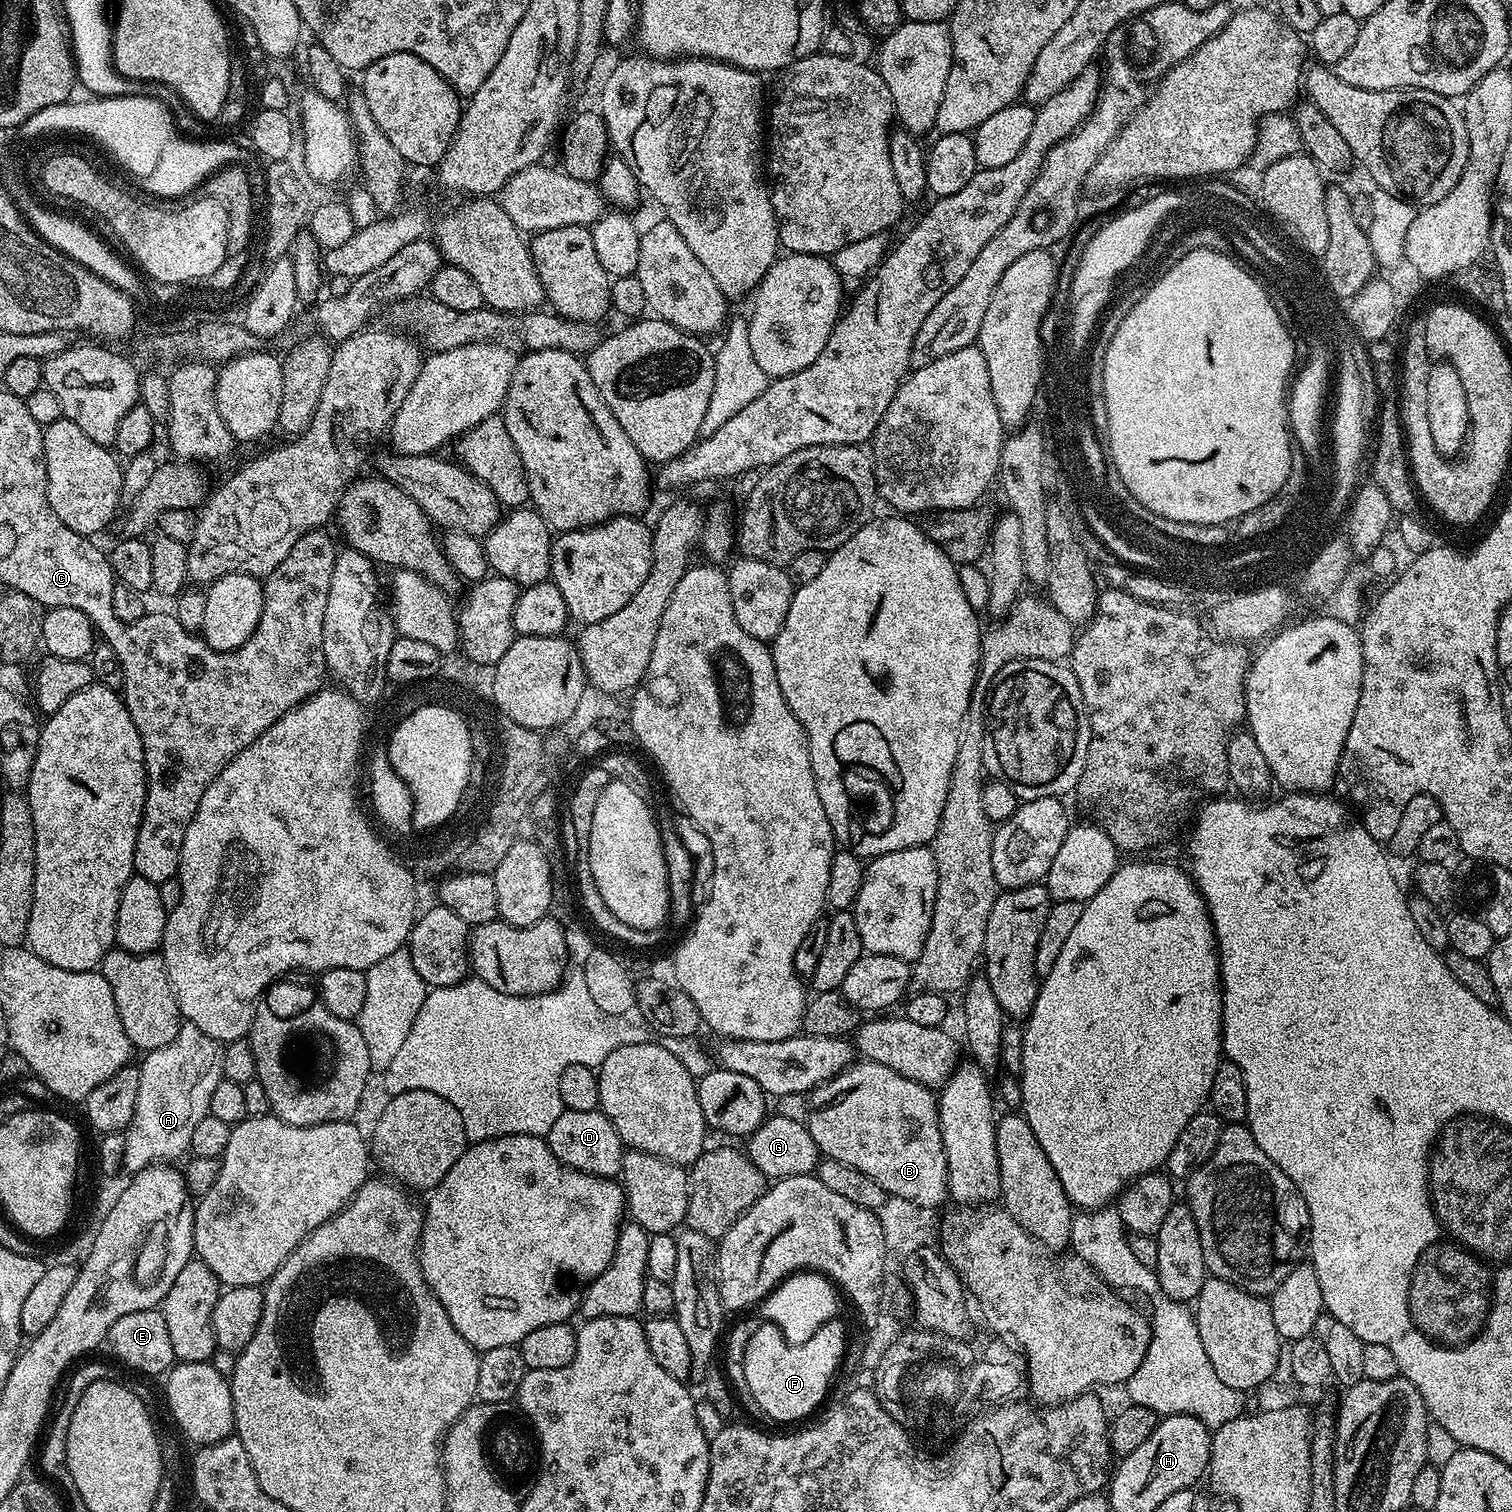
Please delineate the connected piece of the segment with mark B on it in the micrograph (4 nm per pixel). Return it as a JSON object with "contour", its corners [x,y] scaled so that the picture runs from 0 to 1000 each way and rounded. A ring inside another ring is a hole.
{"contour":[[[566,702],[548,716],[543,717],[536,723],[536,727],[540,730],[550,730],[543,735],[537,733],[533,739],[538,755],[547,767],[557,769],[565,774],[570,774],[570,776],[575,776],[575,779],[583,784],[585,790],[599,792],[604,795],[606,799],[617,800],[624,794],[628,793],[627,769],[622,749],[622,733],[617,720],[612,720],[583,704]],[[553,722],[561,723],[556,728]]]}

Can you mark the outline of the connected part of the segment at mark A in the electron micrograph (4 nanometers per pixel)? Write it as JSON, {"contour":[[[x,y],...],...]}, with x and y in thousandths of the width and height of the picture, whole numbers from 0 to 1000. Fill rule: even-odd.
{"contour":[[[124,676],[120,677],[119,681],[116,685],[114,689],[112,689],[112,692],[106,692],[104,694],[102,694],[97,696],[95,700],[95,702],[92,704],[93,712],[92,712],[92,720],[91,720],[91,729],[89,729],[89,737],[85,743],[85,745],[82,748],[83,759],[81,761],[81,772],[85,772],[85,776],[89,776],[93,775],[99,770],[114,769],[115,766],[119,765],[122,762],[122,763],[126,761],[126,752],[128,750],[128,745],[134,741],[135,738],[138,737],[139,731],[139,726],[142,722],[142,720],[144,716],[147,714],[147,708],[147,700],[148,699],[147,690],[142,687],[139,687],[135,682],[132,681],[128,677]]]}

